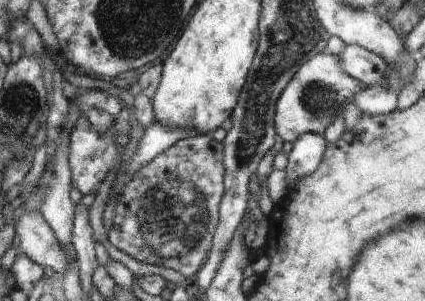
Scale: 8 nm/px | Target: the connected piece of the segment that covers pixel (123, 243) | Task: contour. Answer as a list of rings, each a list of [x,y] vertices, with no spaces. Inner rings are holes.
[[[211,134],[188,135],[167,148],[163,154],[147,162],[135,178],[123,188],[123,194],[116,206],[115,227],[112,242],[120,250],[132,255],[145,264],[165,266],[177,270],[181,276],[195,274],[205,266],[205,254],[211,248],[215,228],[218,228],[219,212],[223,196],[223,163],[225,162],[225,145],[211,138]]]

